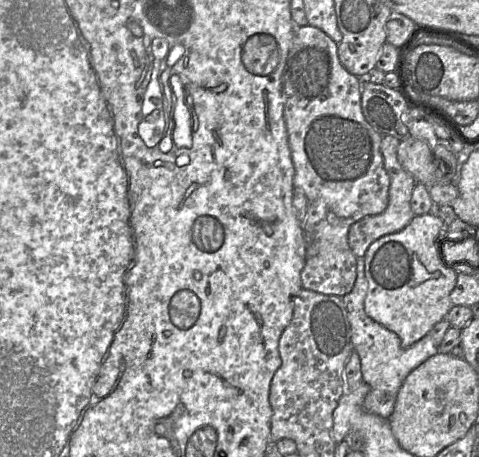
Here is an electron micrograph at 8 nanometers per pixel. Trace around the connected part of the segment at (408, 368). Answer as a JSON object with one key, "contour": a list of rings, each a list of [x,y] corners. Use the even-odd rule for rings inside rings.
{"contour":[[[357,257],[357,277],[352,290],[342,297],[345,304],[351,331],[353,349],[358,353],[361,362],[362,381],[370,386],[370,392],[364,400],[364,409],[372,414],[388,419],[395,406],[398,391],[409,373],[439,352],[432,337],[427,334],[409,348],[401,346],[401,339],[370,318],[364,310],[364,301],[368,290],[365,276],[365,259]]]}

